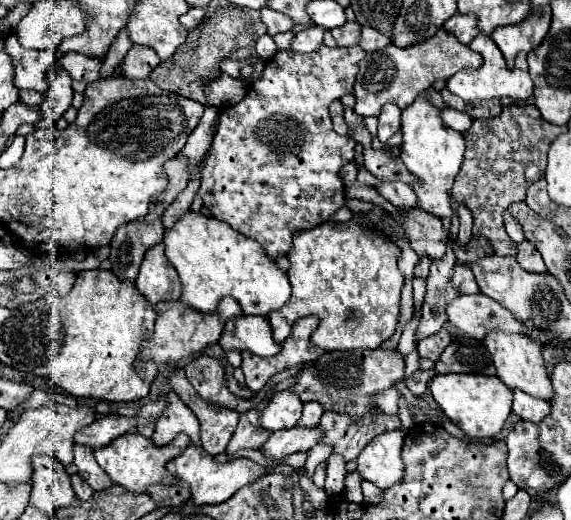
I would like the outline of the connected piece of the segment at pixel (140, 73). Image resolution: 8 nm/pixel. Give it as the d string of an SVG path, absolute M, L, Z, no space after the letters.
M132 47L120 65L120 73L122 77L128 77L128 79L148 79L150 71L158 67L158 63L160 59L154 53L154 49Z

